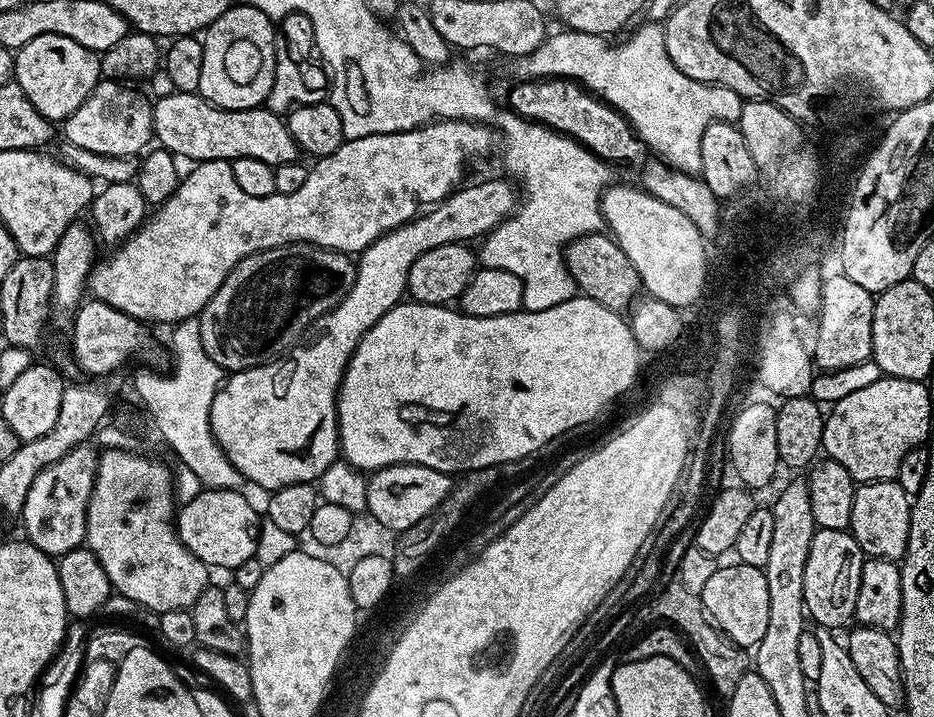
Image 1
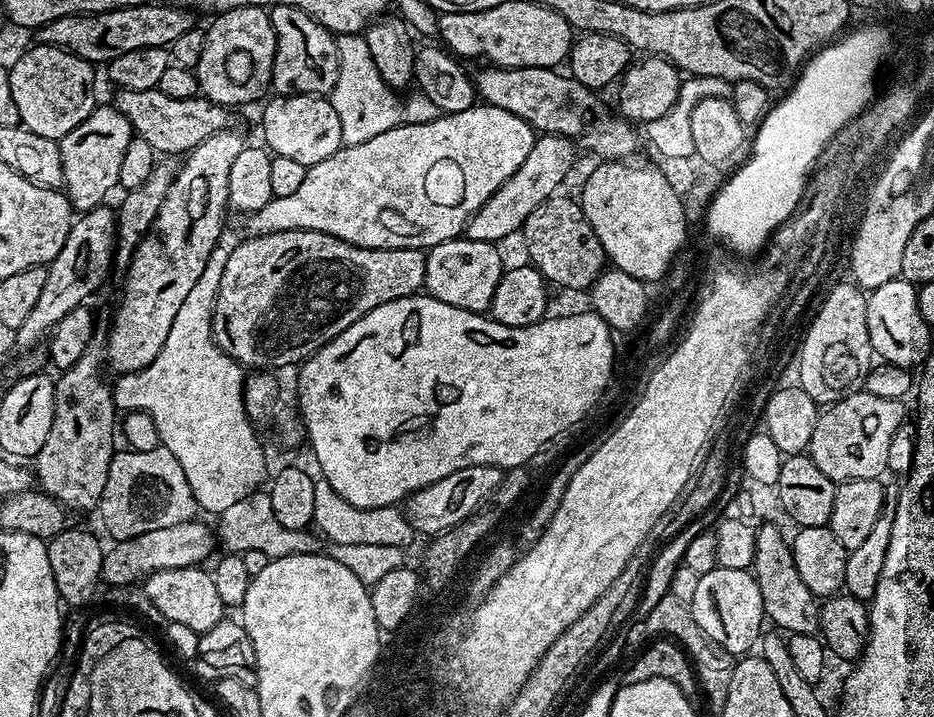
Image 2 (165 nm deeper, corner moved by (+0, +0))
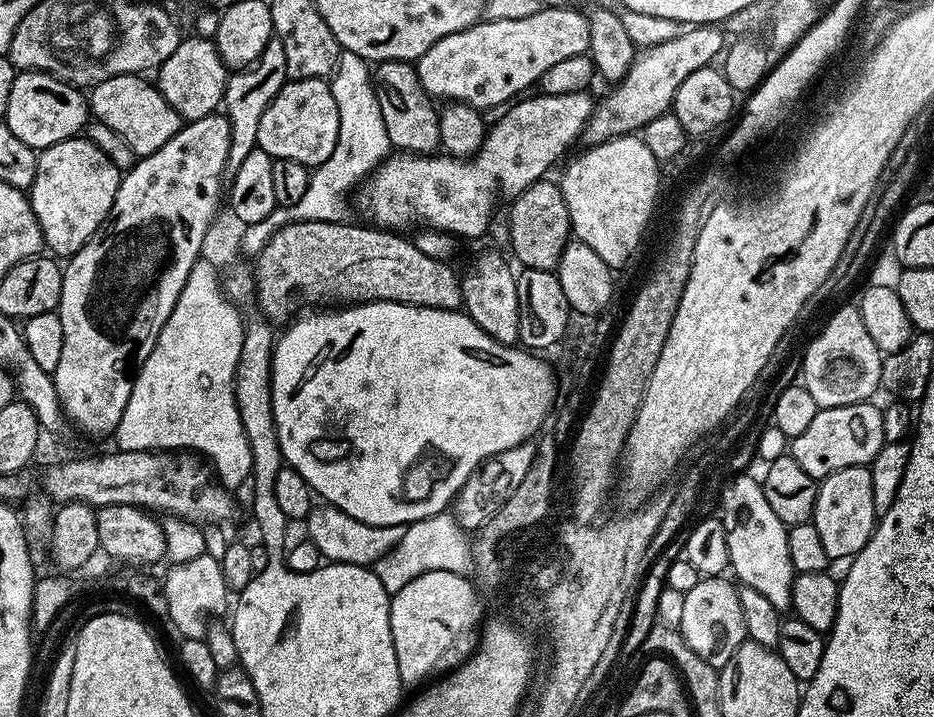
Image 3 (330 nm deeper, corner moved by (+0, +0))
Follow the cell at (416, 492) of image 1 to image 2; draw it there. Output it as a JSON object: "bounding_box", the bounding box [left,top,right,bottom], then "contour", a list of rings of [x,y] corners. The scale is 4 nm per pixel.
{"bounding_box":[406,466,501,534],"contour":[[[466,466],[454,474],[446,474],[446,478],[426,486],[408,497],[406,501],[406,519],[412,523],[413,529],[417,533],[428,532],[427,534],[439,534],[447,532],[448,529],[455,528],[456,524],[462,523],[464,519],[488,499],[491,492],[500,484],[501,475],[501,469],[494,466]]]}

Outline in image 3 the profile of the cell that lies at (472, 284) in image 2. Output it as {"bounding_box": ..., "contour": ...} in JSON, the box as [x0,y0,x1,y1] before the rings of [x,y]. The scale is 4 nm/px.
{"bounding_box":[460,252,518,345],"contour":[[[484,252],[465,272],[462,272],[460,289],[464,295],[463,311],[490,338],[503,344],[515,345],[518,334],[518,290],[517,273],[512,272],[513,265],[504,261],[500,252]]]}

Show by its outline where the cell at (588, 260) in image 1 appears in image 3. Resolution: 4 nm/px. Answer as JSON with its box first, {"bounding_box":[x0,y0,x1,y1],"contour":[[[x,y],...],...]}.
{"bounding_box":[506,178,572,271],"contour":[[[545,178],[522,190],[511,201],[512,209],[506,213],[508,244],[516,255],[515,263],[524,268],[553,271],[560,262],[562,250],[572,236],[570,214],[566,210],[566,198],[555,179]]]}

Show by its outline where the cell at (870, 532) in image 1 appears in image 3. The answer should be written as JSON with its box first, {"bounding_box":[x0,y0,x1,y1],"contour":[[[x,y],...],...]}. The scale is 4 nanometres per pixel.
{"bounding_box":[810,464,878,561],"contour":[[[862,464],[850,466],[819,481],[810,522],[822,537],[822,547],[826,550],[829,561],[847,561],[857,556],[866,546],[878,523],[874,490],[870,486],[870,467]]]}

